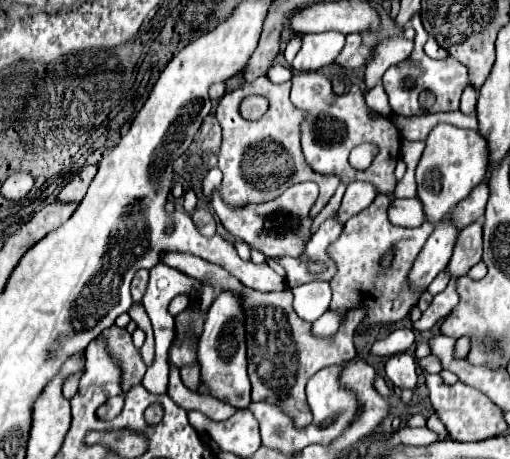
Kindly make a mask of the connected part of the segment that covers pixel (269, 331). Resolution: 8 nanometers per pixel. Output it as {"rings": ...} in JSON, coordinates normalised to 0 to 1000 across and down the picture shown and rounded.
{"rings":[[[324,553],[320,571],[394,610],[422,627],[422,636],[453,632],[473,649],[480,680],[480,719],[484,719],[484,780],[488,780],[488,824],[492,824],[492,876],[527,876],[547,885],[559,902],[571,906],[578,932],[598,932],[610,924],[610,893],[598,867],[602,828],[629,802],[680,789],[696,780],[692,728],[704,702],[712,697],[712,675],[692,675],[680,684],[680,702],[665,715],[653,741],[629,741],[610,728],[610,706],[594,702],[571,658],[571,632],[555,636],[504,636],[480,627],[469,610],[453,606],[445,588],[398,571],[375,553]]]}

